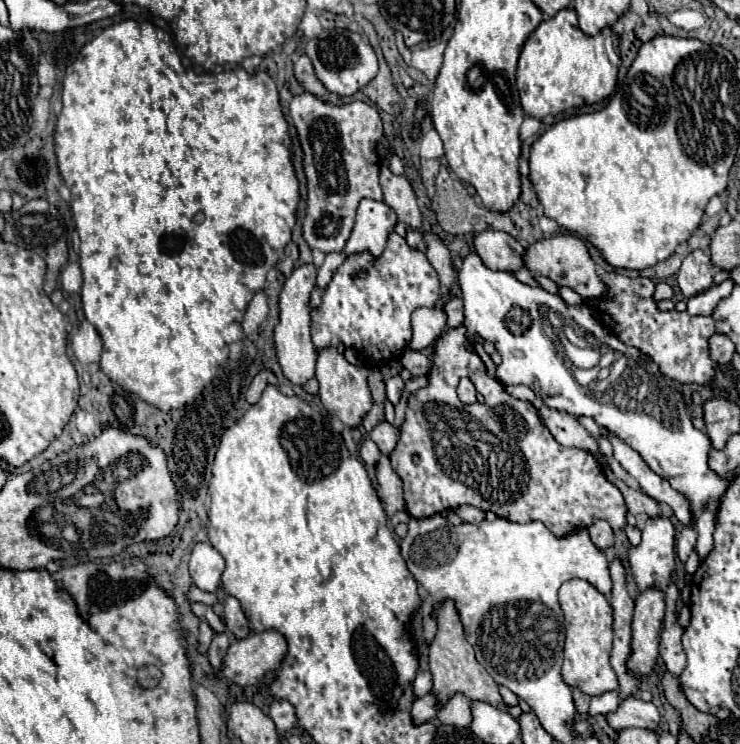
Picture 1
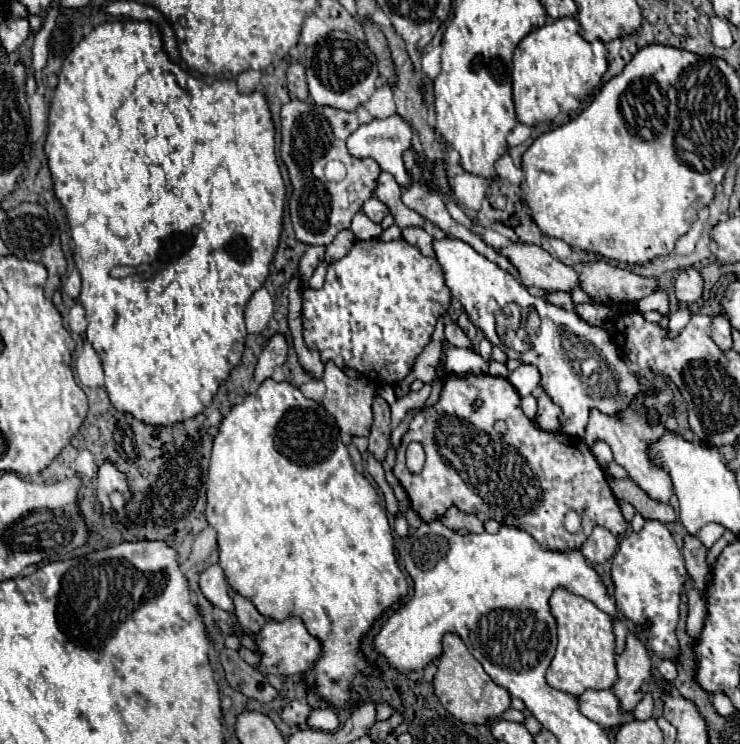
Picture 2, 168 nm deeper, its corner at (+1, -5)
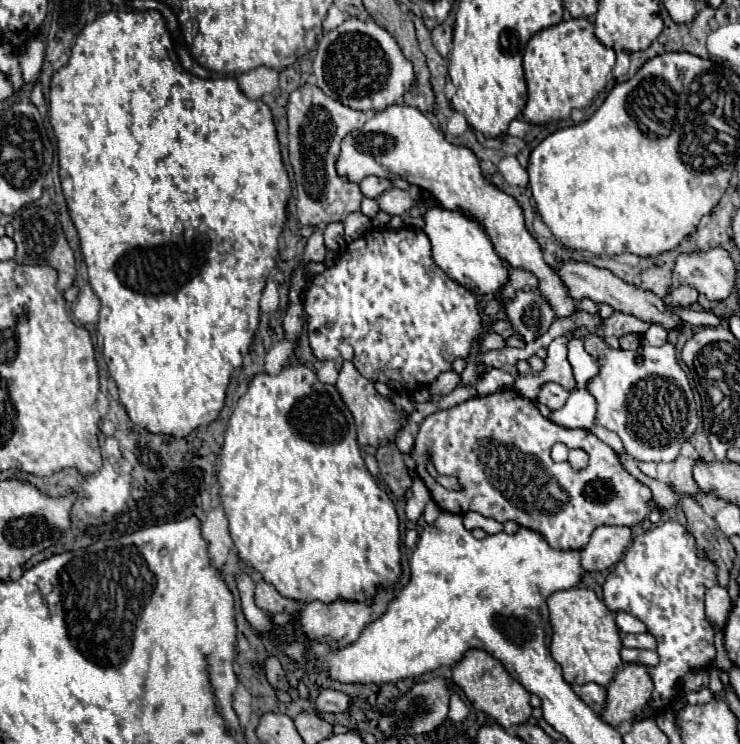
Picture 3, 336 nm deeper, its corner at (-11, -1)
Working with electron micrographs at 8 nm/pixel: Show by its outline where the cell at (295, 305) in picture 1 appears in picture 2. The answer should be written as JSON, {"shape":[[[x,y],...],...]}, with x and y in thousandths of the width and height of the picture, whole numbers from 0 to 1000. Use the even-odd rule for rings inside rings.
{"shape":[[[419,331],[419,333],[411,339],[411,344],[408,344],[408,349],[405,349],[405,358],[403,358],[403,368],[405,368],[405,374],[408,374],[411,379],[419,376],[424,360],[430,358],[430,352],[432,352],[435,347],[438,347],[438,331]]]}

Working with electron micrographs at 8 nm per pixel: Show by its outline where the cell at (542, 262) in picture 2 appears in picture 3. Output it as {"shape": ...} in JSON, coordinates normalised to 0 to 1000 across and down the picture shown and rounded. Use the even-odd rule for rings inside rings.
{"shape":[[[754,349],[751,358],[746,358],[751,371],[757,371],[757,376],[762,376],[762,384],[768,387],[770,398],[776,403],[786,403],[786,401],[797,401],[803,406],[819,406],[824,409],[830,417],[835,419],[846,419],[846,422],[857,422],[870,433],[889,433],[900,441],[911,441],[919,438],[922,430],[914,430],[905,417],[897,411],[897,403],[889,401],[886,395],[876,392],[876,390],[865,390],[857,384],[849,384],[843,376],[838,376],[835,371],[830,371],[824,363],[816,360],[805,360],[803,355],[795,352],[778,352],[778,349]]]}

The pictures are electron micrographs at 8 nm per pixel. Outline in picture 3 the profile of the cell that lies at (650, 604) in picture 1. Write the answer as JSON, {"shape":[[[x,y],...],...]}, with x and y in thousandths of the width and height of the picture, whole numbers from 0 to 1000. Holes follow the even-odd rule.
{"shape":[[[843,892],[822,922],[819,954],[814,965],[827,976],[838,976],[846,968],[857,970],[857,965],[873,954],[878,935],[881,911],[876,909],[876,895]]]}

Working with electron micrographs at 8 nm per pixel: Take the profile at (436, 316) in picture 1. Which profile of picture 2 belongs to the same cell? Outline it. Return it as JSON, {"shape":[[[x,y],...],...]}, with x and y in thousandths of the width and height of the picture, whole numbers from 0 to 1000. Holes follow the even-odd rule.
{"shape":[[[605,433],[605,435],[603,435],[603,457],[605,457],[611,465],[619,465],[619,468],[641,468],[638,457],[635,457],[614,433]]]}

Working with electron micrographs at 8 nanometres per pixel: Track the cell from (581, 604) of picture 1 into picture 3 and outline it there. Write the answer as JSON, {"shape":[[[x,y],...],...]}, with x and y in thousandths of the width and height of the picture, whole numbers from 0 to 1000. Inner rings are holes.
{"shape":[[[770,790],[749,796],[741,804],[743,836],[746,836],[746,884],[759,895],[762,914],[768,919],[792,919],[805,917],[811,922],[822,922],[841,895],[838,874],[841,858],[838,844],[832,839],[832,825],[827,825],[819,812],[795,790]]]}

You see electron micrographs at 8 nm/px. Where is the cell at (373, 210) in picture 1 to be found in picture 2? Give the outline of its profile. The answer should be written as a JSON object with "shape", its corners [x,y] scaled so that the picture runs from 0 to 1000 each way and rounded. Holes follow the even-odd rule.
{"shape":[[[503,263],[503,266],[497,266],[497,269],[492,272],[489,282],[492,282],[492,285],[497,288],[497,293],[500,293],[503,298],[508,298],[508,301],[514,301],[514,298],[516,298],[516,293],[524,288],[524,277],[522,277],[522,274],[516,274],[514,269],[508,269],[505,263]]]}

